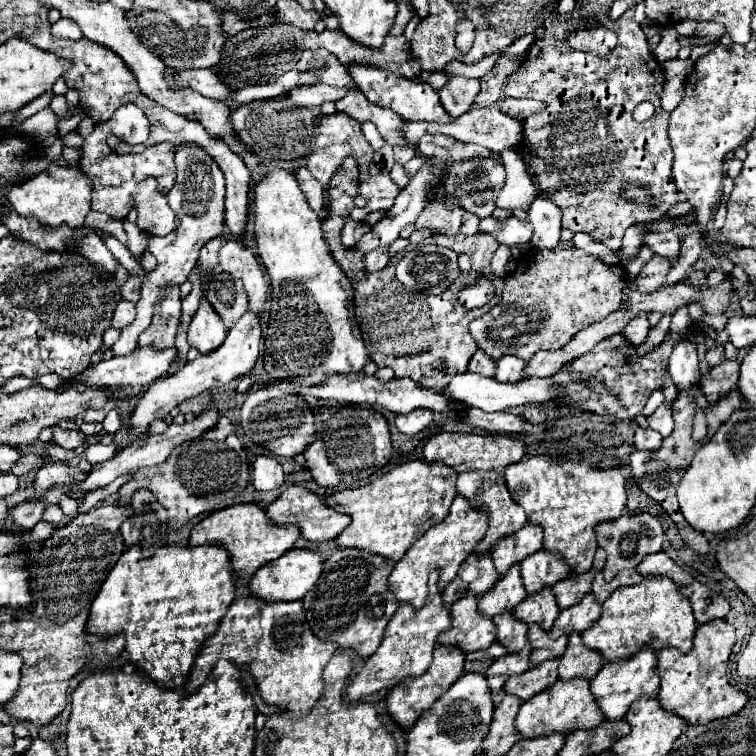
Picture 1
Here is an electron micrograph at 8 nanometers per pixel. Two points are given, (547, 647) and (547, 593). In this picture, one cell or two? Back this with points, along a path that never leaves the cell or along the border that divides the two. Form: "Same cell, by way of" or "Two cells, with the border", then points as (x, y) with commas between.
Two cells, with the border (528, 625), (530, 623), (537, 623), (541, 628), (543, 628), (543, 630), (550, 631)

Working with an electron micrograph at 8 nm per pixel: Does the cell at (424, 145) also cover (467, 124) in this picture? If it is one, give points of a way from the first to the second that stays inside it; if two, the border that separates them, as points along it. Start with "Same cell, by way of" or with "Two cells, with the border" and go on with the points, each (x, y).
Two cells, with the border (415, 144), (427, 132), (441, 133), (466, 143), (480, 144), (491, 150), (491, 152), (500, 154)

